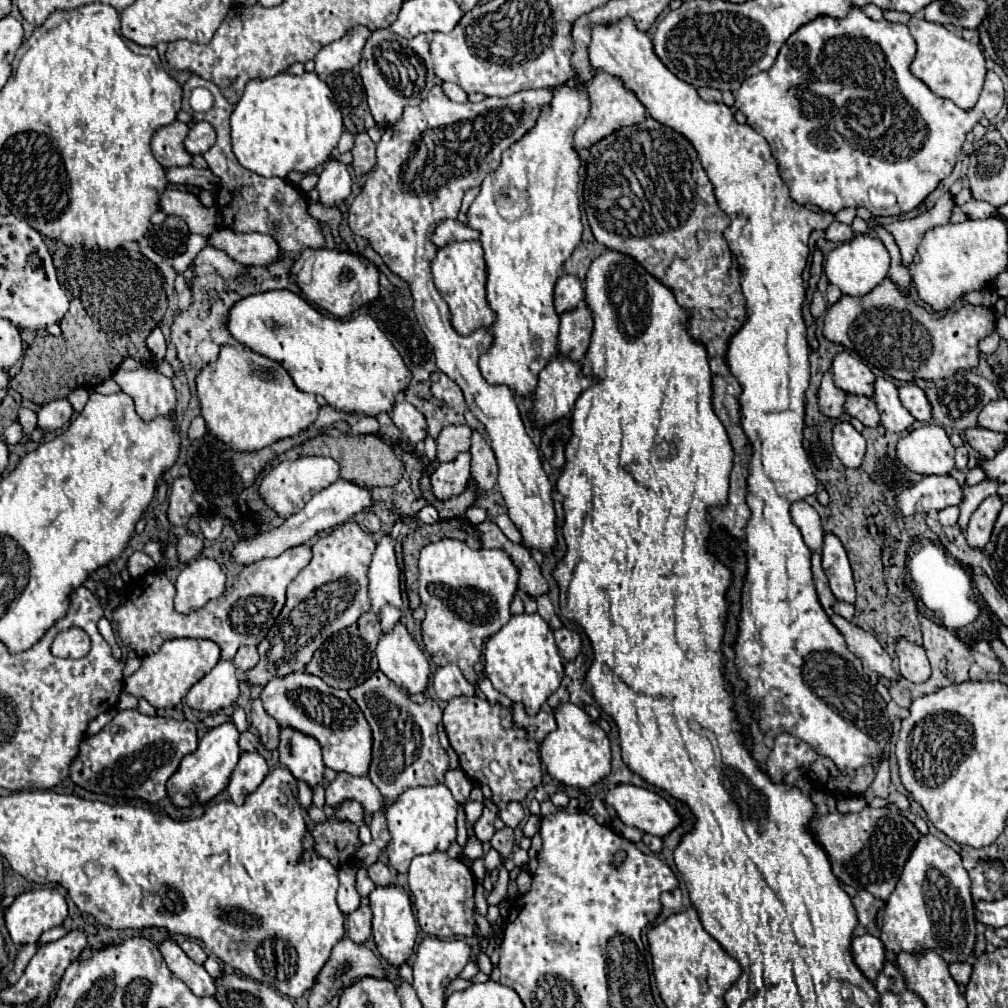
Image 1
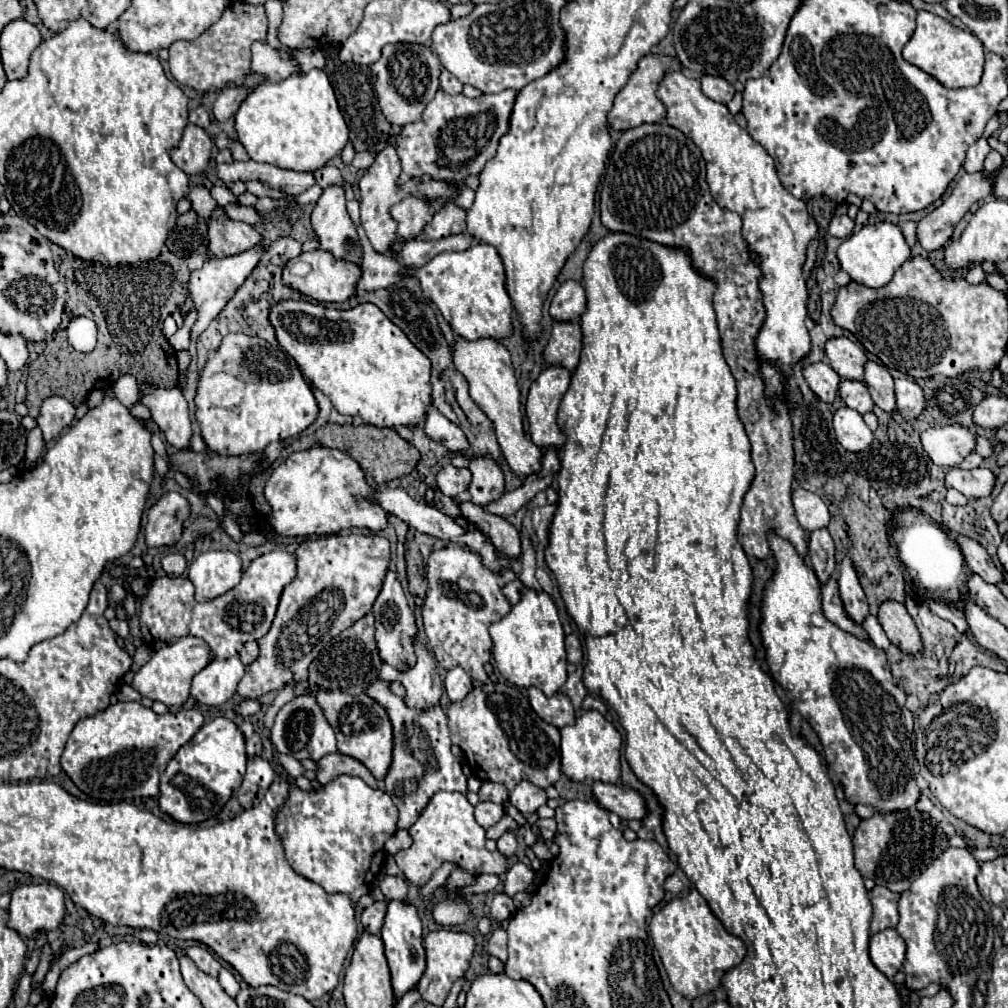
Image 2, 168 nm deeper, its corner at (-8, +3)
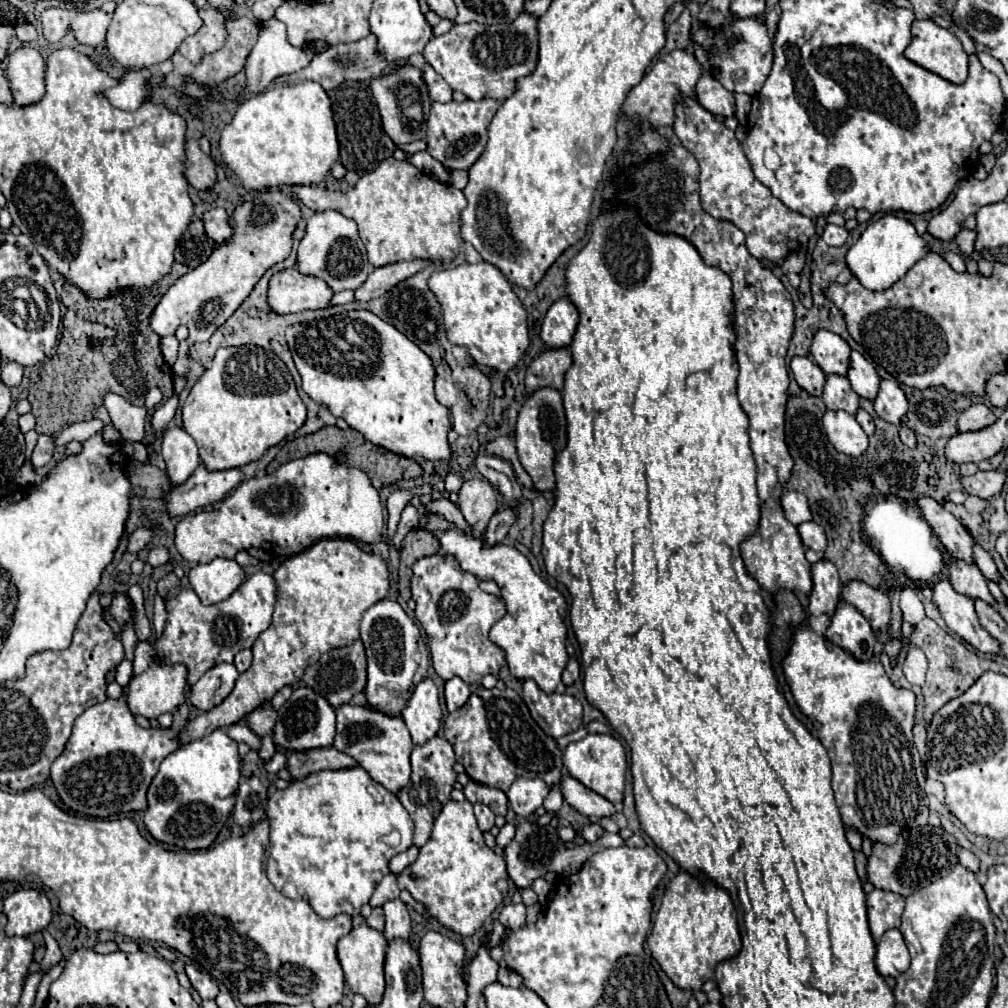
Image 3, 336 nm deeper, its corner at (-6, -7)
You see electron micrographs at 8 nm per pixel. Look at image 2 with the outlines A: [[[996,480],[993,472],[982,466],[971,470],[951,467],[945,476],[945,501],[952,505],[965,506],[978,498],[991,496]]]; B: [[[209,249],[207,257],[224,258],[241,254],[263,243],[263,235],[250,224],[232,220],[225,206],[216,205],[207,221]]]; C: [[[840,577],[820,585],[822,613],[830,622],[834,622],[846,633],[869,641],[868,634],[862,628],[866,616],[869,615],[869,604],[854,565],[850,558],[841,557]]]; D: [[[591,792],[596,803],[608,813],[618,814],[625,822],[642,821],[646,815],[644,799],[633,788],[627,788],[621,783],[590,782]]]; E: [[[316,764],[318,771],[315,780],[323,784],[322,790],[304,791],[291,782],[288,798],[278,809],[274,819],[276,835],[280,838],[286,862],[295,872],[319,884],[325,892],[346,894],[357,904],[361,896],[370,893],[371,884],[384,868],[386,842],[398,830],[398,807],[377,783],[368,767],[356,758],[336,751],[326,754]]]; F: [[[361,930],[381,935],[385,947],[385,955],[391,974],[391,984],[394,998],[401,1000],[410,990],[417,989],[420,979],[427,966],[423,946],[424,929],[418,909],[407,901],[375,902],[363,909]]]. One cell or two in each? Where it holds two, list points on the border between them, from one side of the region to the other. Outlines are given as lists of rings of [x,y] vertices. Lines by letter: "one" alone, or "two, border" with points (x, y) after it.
A: two, border (947, 487), (951, 486), (958, 489), (971, 500)
B: one
C: two, border (837, 581), (839, 598), (844, 611), (853, 621), (860, 625)
D: one
E: two, border (323, 785), (341, 773), (347, 773), (361, 777), (373, 787), (380, 786)
F: two, border (387, 903), (383, 923), (380, 928), (381, 934)

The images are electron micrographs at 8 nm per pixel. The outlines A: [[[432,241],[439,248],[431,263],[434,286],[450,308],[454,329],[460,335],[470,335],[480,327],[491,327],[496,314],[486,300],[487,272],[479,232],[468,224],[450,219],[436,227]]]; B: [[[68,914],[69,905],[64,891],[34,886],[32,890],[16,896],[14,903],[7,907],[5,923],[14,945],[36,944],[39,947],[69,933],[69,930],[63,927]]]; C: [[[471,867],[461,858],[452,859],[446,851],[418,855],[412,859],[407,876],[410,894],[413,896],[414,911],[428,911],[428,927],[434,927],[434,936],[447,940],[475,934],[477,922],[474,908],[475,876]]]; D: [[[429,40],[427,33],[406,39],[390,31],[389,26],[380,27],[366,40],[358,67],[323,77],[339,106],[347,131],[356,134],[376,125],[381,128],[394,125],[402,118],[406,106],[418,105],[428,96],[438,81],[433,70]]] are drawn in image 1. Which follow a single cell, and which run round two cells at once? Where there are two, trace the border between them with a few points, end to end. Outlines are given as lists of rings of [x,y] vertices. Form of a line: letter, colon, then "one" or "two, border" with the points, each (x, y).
A: two, border (478, 240), (453, 240), (439, 248)
B: two, border (62, 925), (58, 924), (48, 929), (37, 939), (36, 943)
C: one
D: two, border (358, 67), (368, 111), (377, 124)

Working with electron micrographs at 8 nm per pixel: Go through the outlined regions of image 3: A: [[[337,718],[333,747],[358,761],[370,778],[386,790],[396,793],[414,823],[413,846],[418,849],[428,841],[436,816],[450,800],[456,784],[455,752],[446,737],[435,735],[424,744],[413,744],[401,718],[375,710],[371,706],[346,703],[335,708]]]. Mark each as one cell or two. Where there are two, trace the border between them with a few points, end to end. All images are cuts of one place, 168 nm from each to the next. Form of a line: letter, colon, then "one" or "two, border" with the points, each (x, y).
A: two, border (413, 744), (409, 755), (410, 774), (408, 781), (396, 793)

